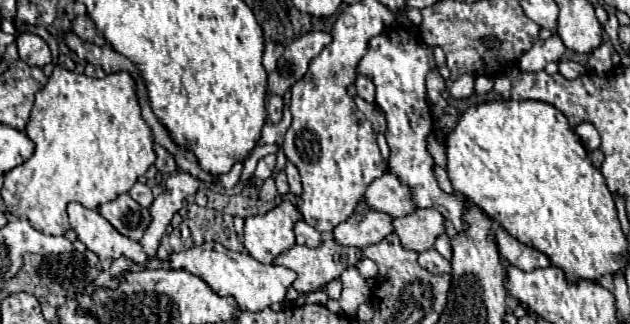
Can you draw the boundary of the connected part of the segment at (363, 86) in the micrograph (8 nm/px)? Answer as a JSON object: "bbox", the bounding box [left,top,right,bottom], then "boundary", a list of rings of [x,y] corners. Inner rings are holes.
{"bbox":[356,74,376,102],"boundary":[[[362,74],[356,78],[356,90],[358,90],[358,96],[364,98],[366,102],[374,102],[374,92],[376,88],[372,86],[372,78],[364,78]]]}

